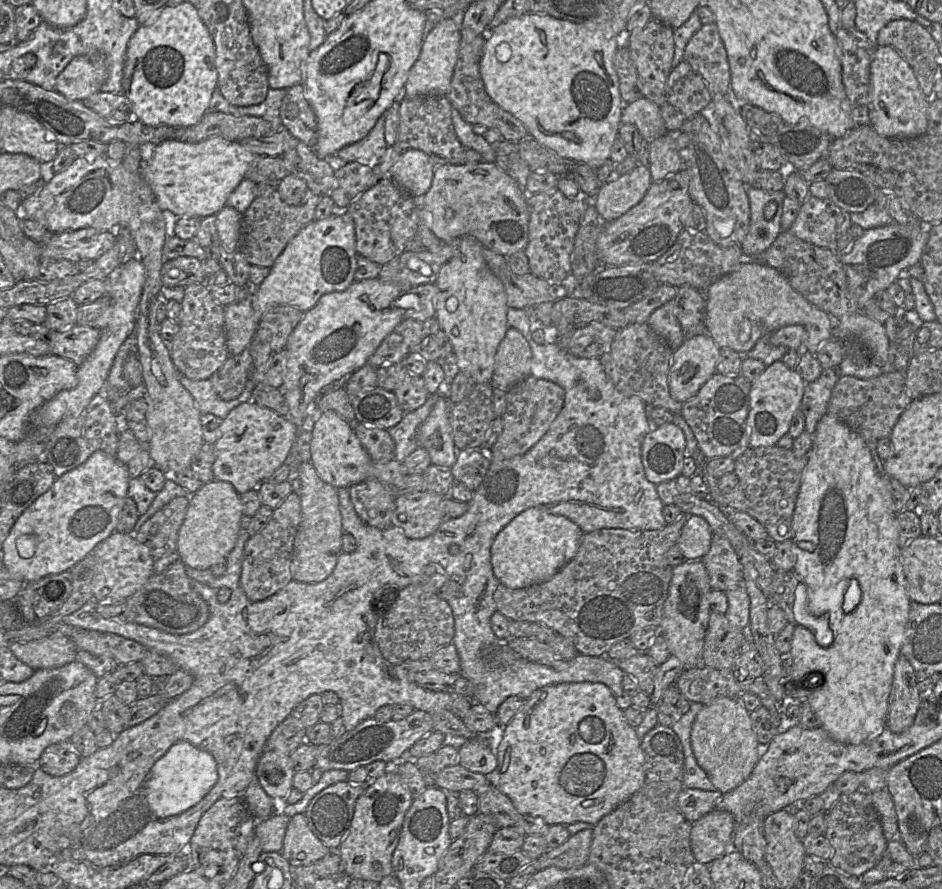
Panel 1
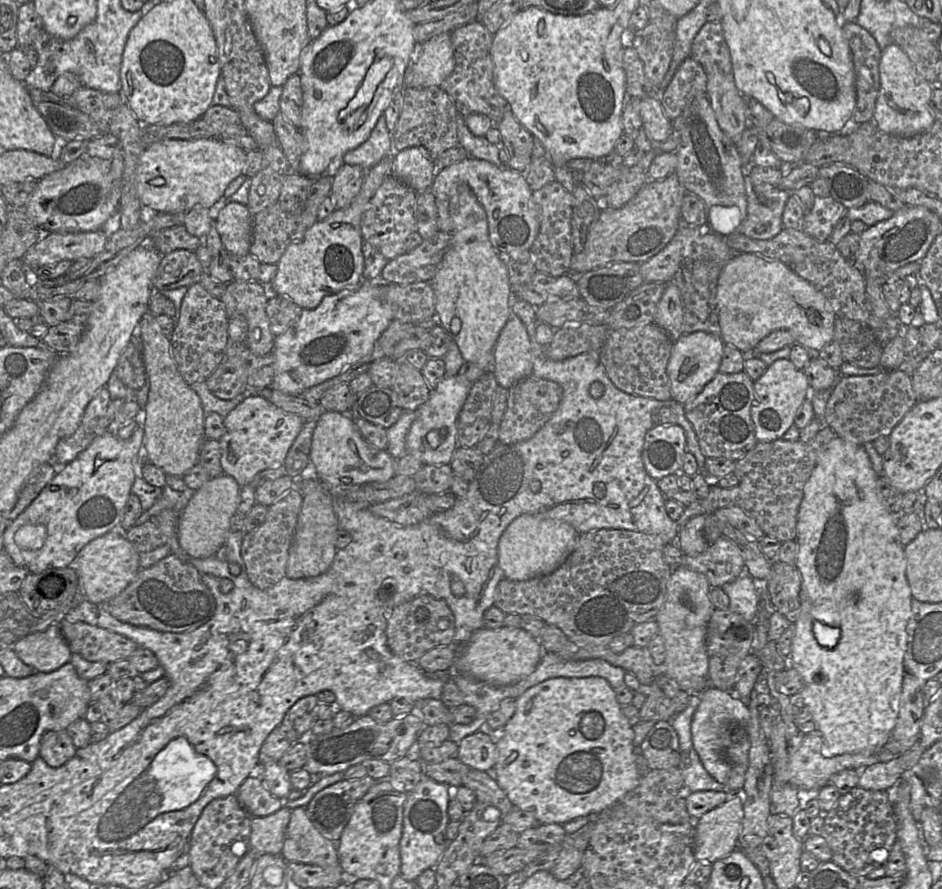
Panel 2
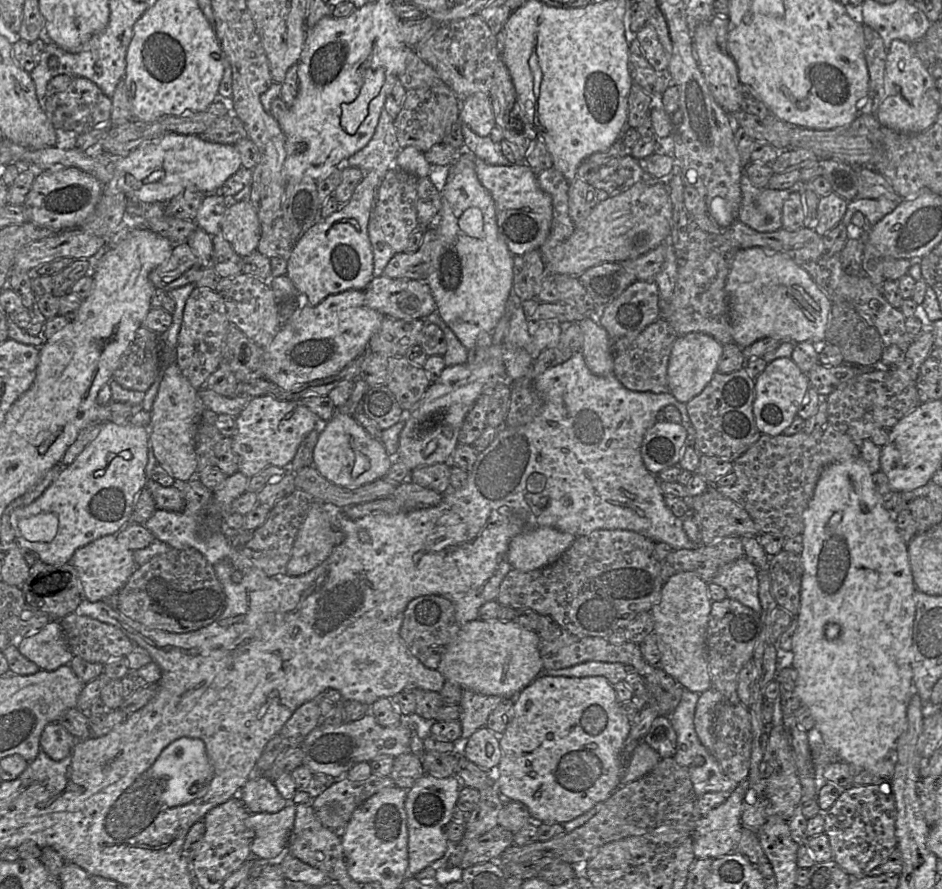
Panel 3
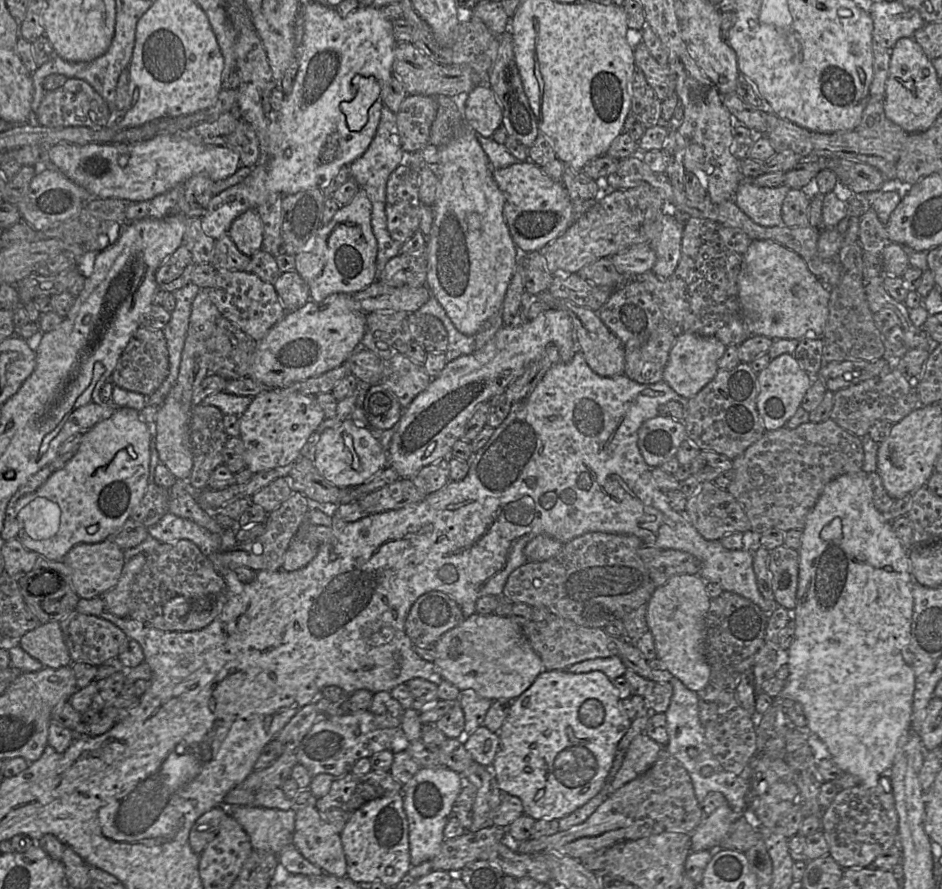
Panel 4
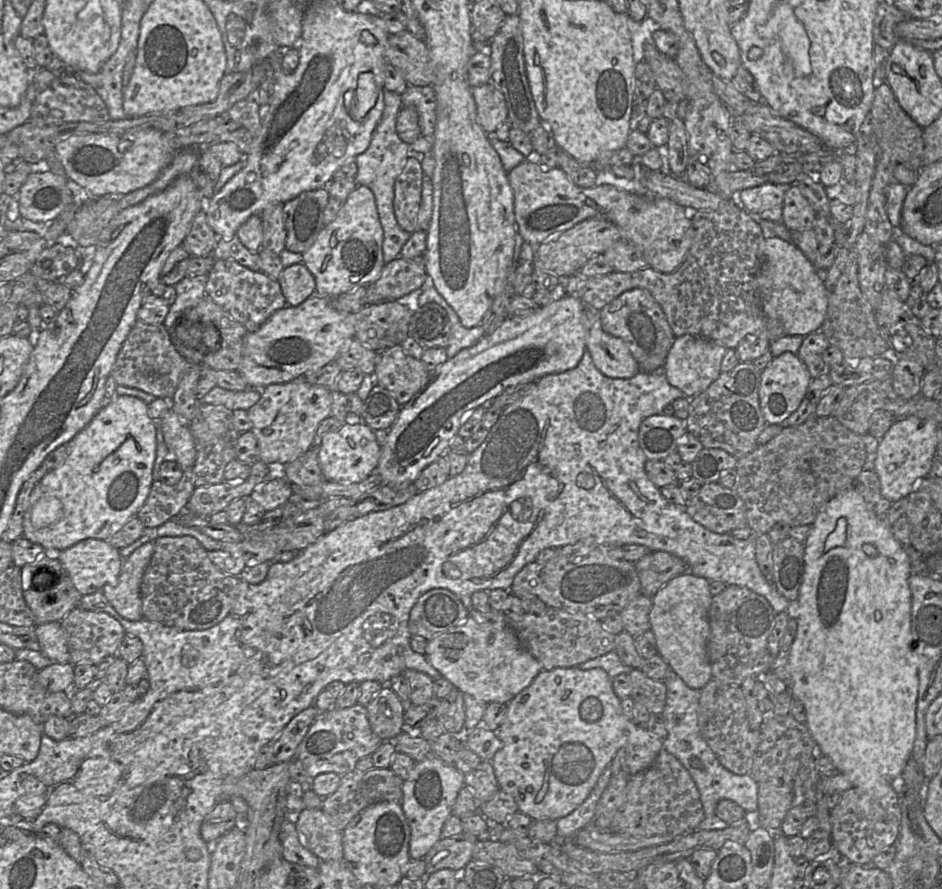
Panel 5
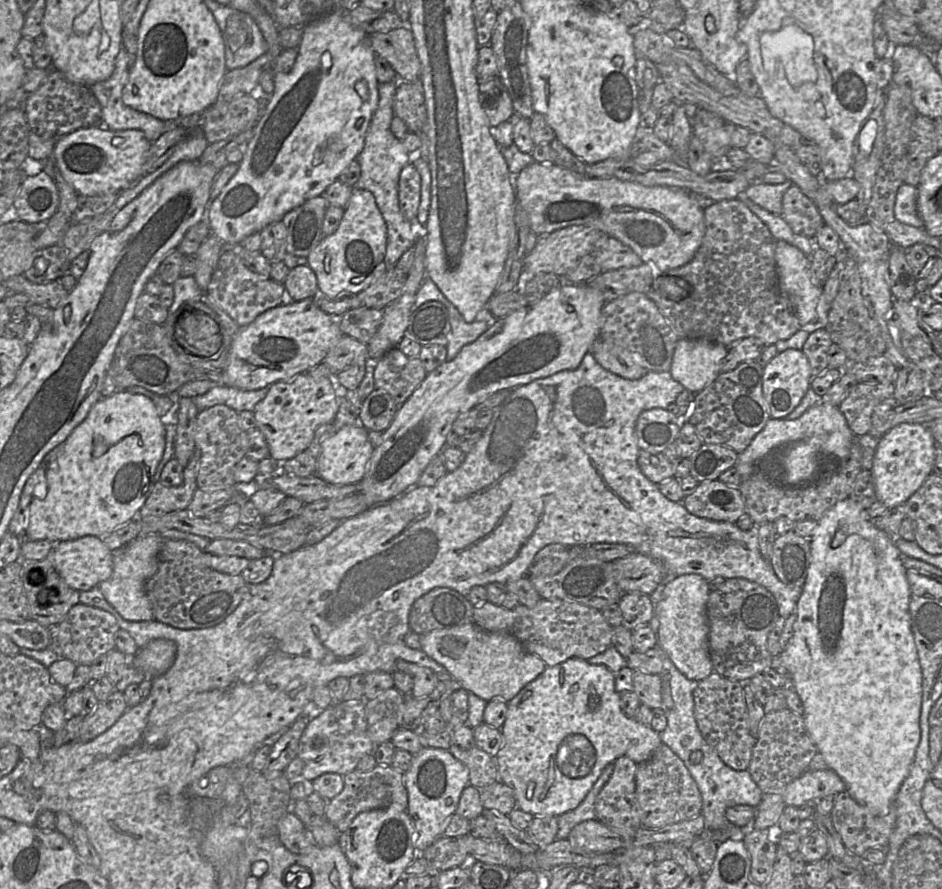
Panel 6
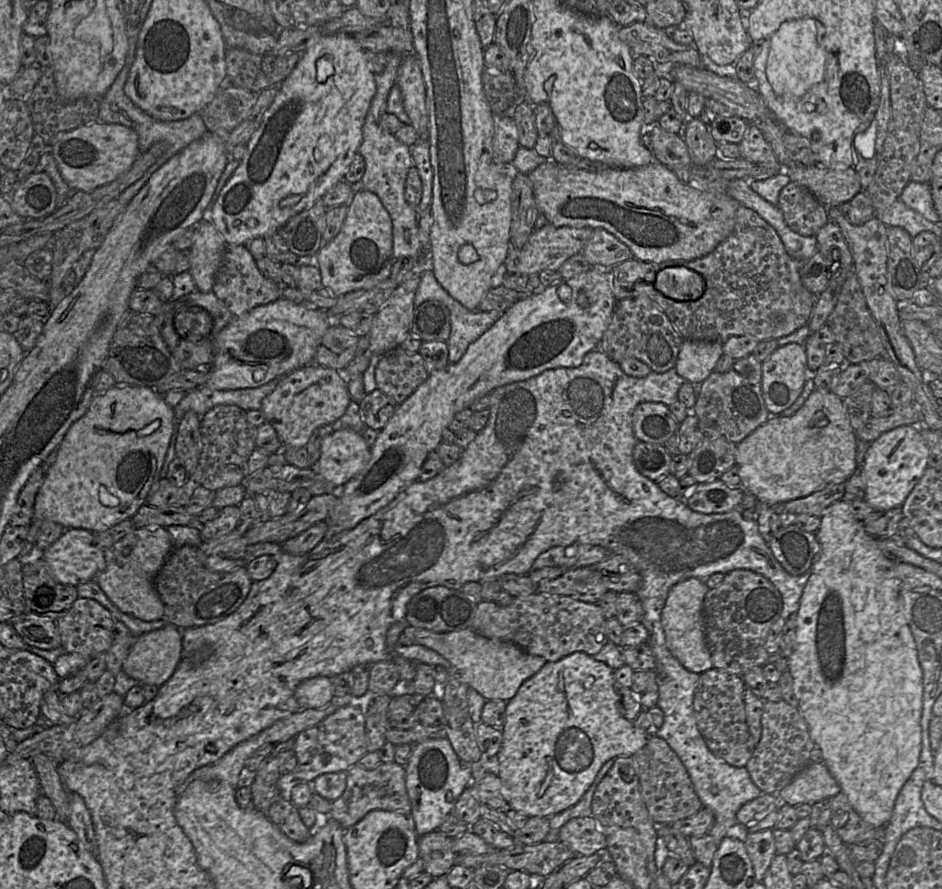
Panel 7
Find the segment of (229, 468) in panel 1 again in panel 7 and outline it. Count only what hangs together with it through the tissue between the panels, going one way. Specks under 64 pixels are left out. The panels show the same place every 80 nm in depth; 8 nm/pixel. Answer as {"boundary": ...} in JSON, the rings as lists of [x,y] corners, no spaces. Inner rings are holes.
{"boundary":[[[311,363],[280,377],[280,381],[275,389],[262,400],[260,410],[264,413],[266,422],[275,429],[283,446],[300,448],[307,445],[317,428],[331,425],[342,417],[350,402],[351,398],[347,390],[347,378],[344,376],[344,371],[339,372],[316,363]]]}

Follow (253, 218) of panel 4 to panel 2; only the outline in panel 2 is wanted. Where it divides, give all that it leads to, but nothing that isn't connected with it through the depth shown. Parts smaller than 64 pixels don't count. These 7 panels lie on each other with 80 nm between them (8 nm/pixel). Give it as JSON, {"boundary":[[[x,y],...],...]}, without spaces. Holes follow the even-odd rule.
{"boundary":[[[238,202],[228,203],[218,211],[216,228],[229,254],[236,256],[249,254],[252,218],[248,206]]]}

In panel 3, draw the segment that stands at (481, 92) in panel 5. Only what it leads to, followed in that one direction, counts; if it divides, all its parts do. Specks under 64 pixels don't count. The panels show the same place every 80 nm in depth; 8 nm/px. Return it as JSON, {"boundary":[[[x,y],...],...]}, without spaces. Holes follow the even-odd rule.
{"boundary":[[[483,93],[470,95],[462,101],[460,121],[481,137],[488,137],[495,124],[490,97]]]}

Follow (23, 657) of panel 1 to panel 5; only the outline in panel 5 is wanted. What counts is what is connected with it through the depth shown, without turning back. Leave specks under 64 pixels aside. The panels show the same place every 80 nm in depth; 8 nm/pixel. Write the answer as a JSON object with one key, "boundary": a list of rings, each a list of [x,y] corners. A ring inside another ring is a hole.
{"boundary":[[[49,622],[35,626],[39,650],[54,663],[70,662],[65,631],[60,622]]]}

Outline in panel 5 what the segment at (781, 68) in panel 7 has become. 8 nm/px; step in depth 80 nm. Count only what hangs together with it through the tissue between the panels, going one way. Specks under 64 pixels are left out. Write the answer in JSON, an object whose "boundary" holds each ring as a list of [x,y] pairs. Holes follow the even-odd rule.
{"boundary":[[[787,2],[775,6],[767,22],[757,26],[757,33],[763,38],[780,41],[783,52],[798,76],[811,74],[810,40]]]}

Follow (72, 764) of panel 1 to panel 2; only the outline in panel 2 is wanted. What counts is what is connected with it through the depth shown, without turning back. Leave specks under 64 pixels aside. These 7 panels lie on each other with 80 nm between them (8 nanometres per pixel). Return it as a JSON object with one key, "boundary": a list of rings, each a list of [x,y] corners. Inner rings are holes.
{"boundary":[[[65,730],[47,731],[40,743],[39,756],[52,768],[59,768],[74,757],[76,747]]]}

